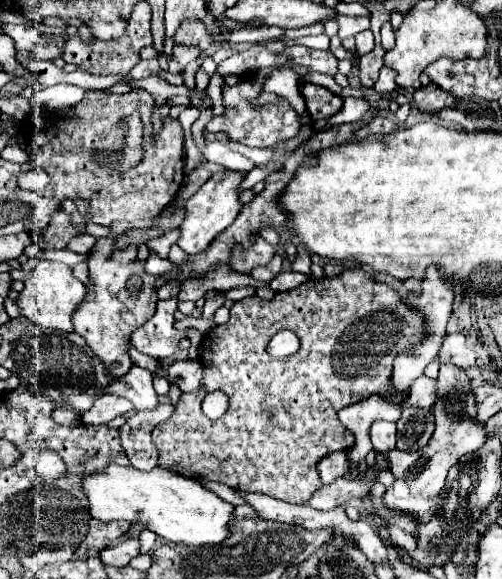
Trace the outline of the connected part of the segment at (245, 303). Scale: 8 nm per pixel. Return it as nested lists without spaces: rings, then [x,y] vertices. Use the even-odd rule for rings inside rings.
[[[346,269],[342,275],[338,277],[324,277],[324,279],[310,279],[306,283],[302,283],[300,287],[296,289],[290,289],[290,291],[284,291],[284,293],[276,293],[276,297],[272,301],[262,301],[260,297],[248,297],[248,299],[242,299],[238,301],[234,307],[232,307],[232,313],[230,313],[230,319],[228,323],[224,325],[216,325],[212,331],[208,331],[200,343],[202,351],[200,351],[200,363],[204,367],[204,375],[202,375],[202,385],[196,393],[182,393],[172,417],[164,423],[160,423],[154,431],[152,431],[152,441],[158,449],[158,467],[166,467],[170,471],[174,471],[174,463],[176,463],[176,473],[178,475],[184,475],[188,479],[200,479],[200,481],[218,481],[218,483],[224,483],[236,491],[246,491],[246,493],[264,493],[264,495],[270,495],[270,497],[276,497],[276,499],[282,499],[286,503],[296,503],[296,505],[306,505],[312,497],[312,493],[322,487],[322,481],[320,481],[320,475],[318,475],[318,461],[334,451],[348,451],[352,445],[354,445],[354,435],[348,433],[342,423],[338,421],[338,415],[336,411],[340,411],[342,407],[350,405],[350,403],[356,403],[356,401],[362,401],[374,393],[384,393],[388,391],[388,385],[390,385],[390,373],[392,373],[392,361],[396,357],[398,351],[410,347],[410,345],[416,345],[420,339],[422,339],[422,331],[424,331],[424,323],[422,323],[422,317],[412,311],[402,299],[400,295],[390,289],[388,285],[384,283],[376,283],[374,279],[370,279],[368,273],[360,271],[360,269]],[[280,329],[290,329],[292,333],[298,335],[300,339],[300,351],[290,355],[290,357],[284,357],[284,359],[274,359],[266,353],[266,345],[268,341],[280,331]],[[210,391],[224,391],[228,397],[230,397],[230,407],[228,411],[224,413],[224,417],[212,421],[208,419],[200,405],[202,405],[202,399],[206,397],[206,393]],[[268,417],[276,417],[276,423],[272,423]]]

